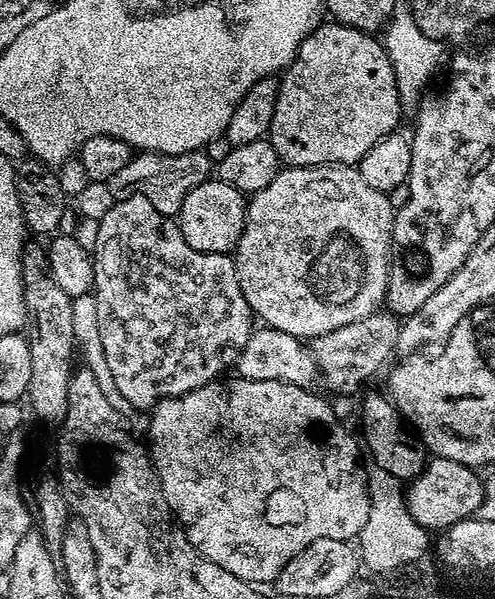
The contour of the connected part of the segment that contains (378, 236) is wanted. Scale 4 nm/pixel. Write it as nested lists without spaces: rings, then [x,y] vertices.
[[[322,164],[312,168],[280,167],[277,178],[265,186],[265,190],[254,193],[247,200],[247,217],[238,244],[233,249],[237,278],[241,286],[241,294],[245,294],[245,302],[249,302],[252,313],[259,316],[264,325],[276,328],[285,334],[293,334],[300,338],[314,338],[321,334],[329,334],[341,326],[349,326],[361,318],[373,315],[384,303],[387,294],[387,278],[391,274],[393,249],[391,246],[391,229],[395,227],[395,212],[389,206],[386,192],[373,190],[365,178],[361,178],[358,167],[350,164]]]

